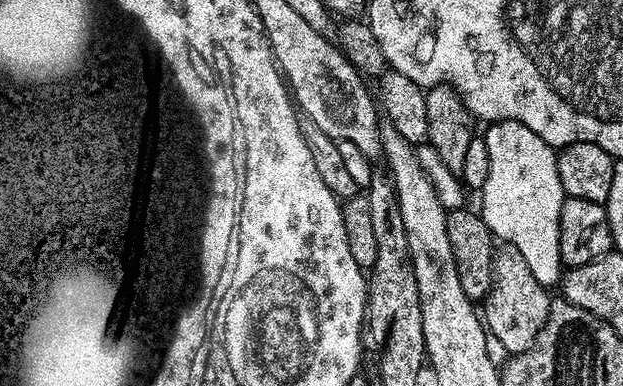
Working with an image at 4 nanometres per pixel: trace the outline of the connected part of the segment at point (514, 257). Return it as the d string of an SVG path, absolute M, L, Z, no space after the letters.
M503 248L503 251L500 249L494 255L493 281L494 284L481 310L486 329L490 337L501 340L508 355L524 354L541 332L547 314L551 311L552 299L547 298L548 291L540 285L533 272L529 272L525 256L510 248Z

